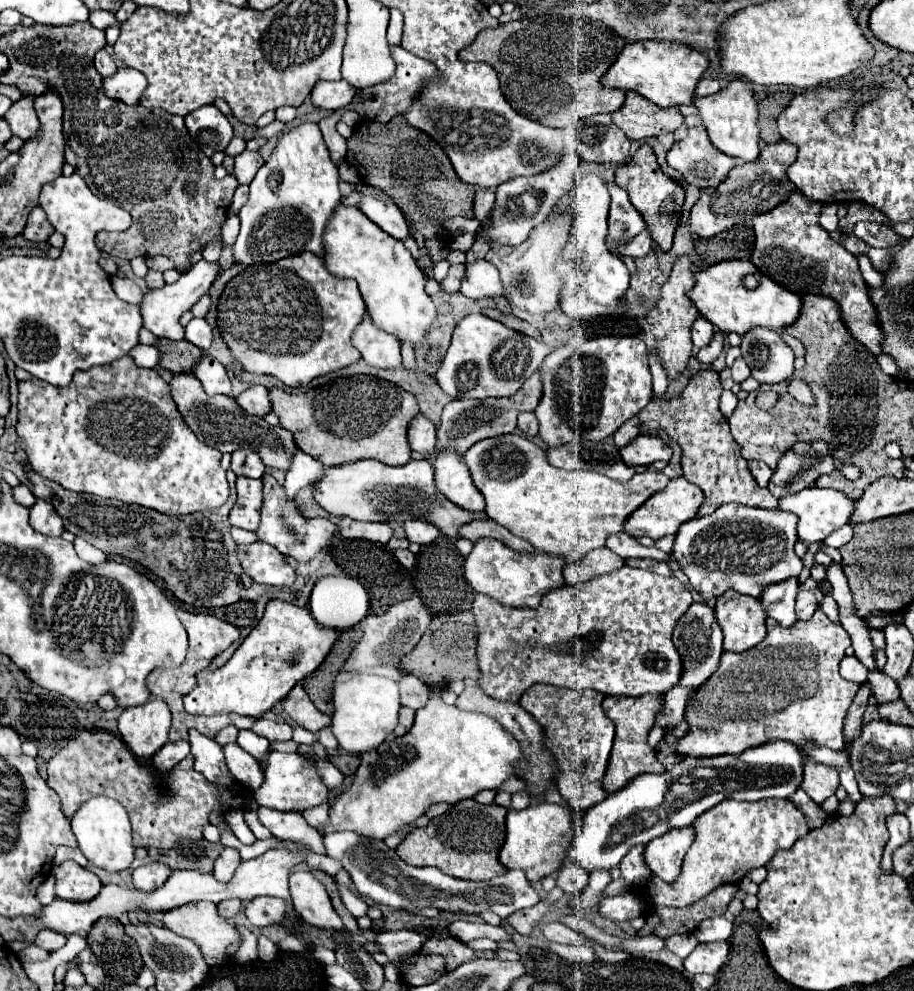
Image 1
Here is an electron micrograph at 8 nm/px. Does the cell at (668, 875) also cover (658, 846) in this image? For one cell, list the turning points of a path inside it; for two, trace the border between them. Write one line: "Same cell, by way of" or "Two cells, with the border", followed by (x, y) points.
Same cell, by way of (665, 861)

